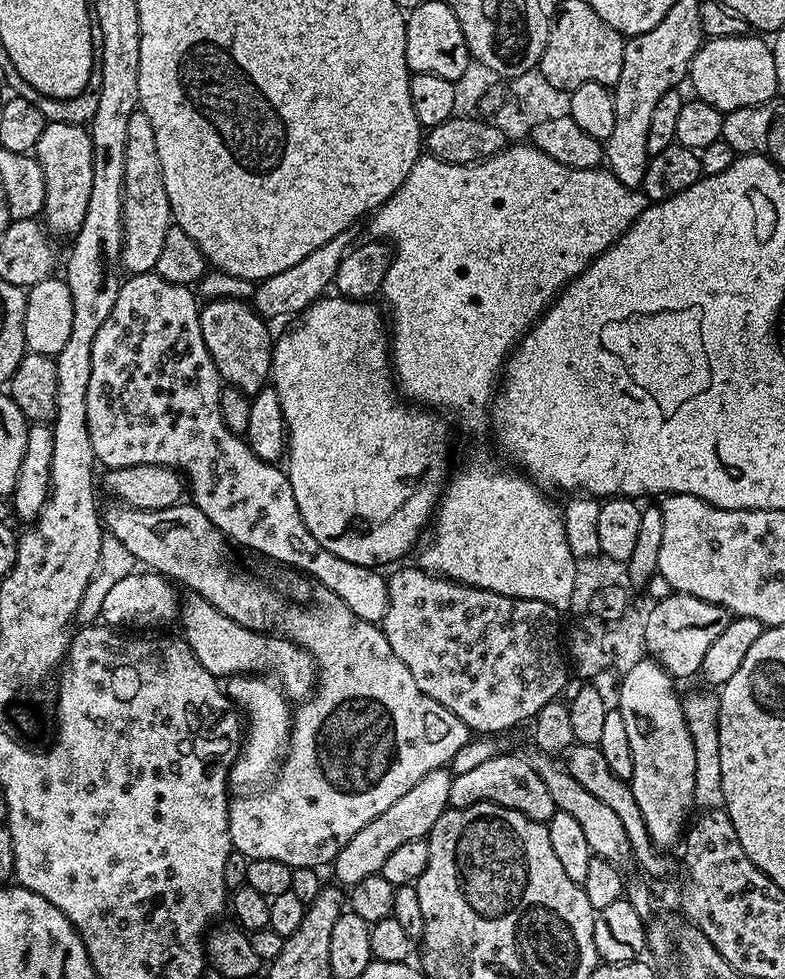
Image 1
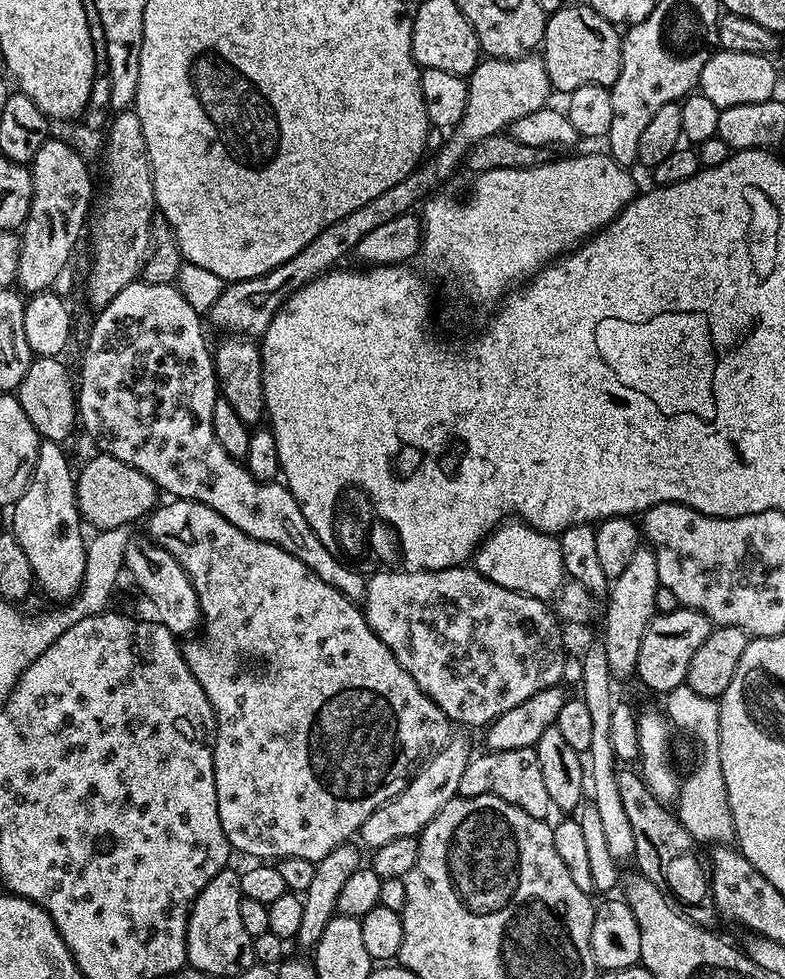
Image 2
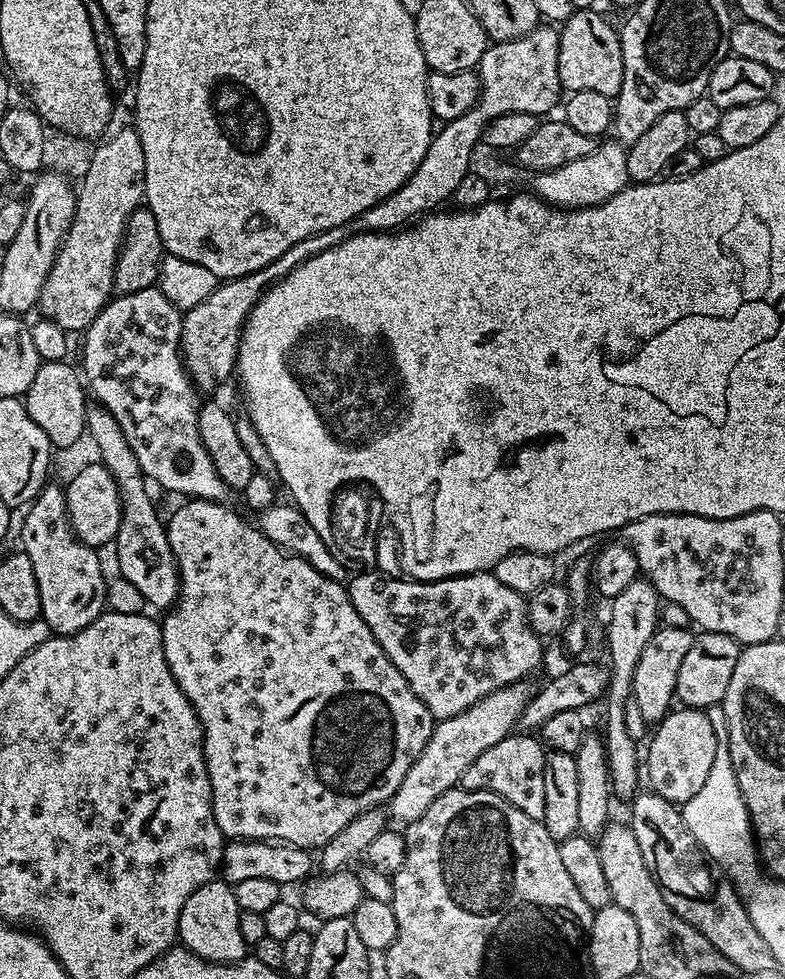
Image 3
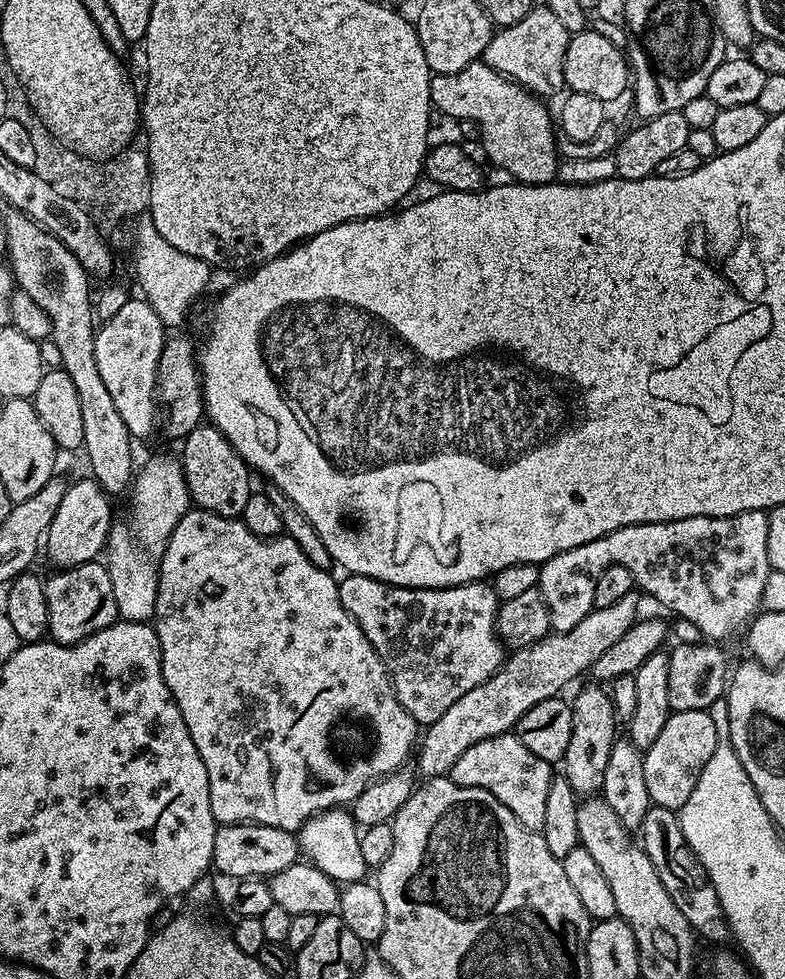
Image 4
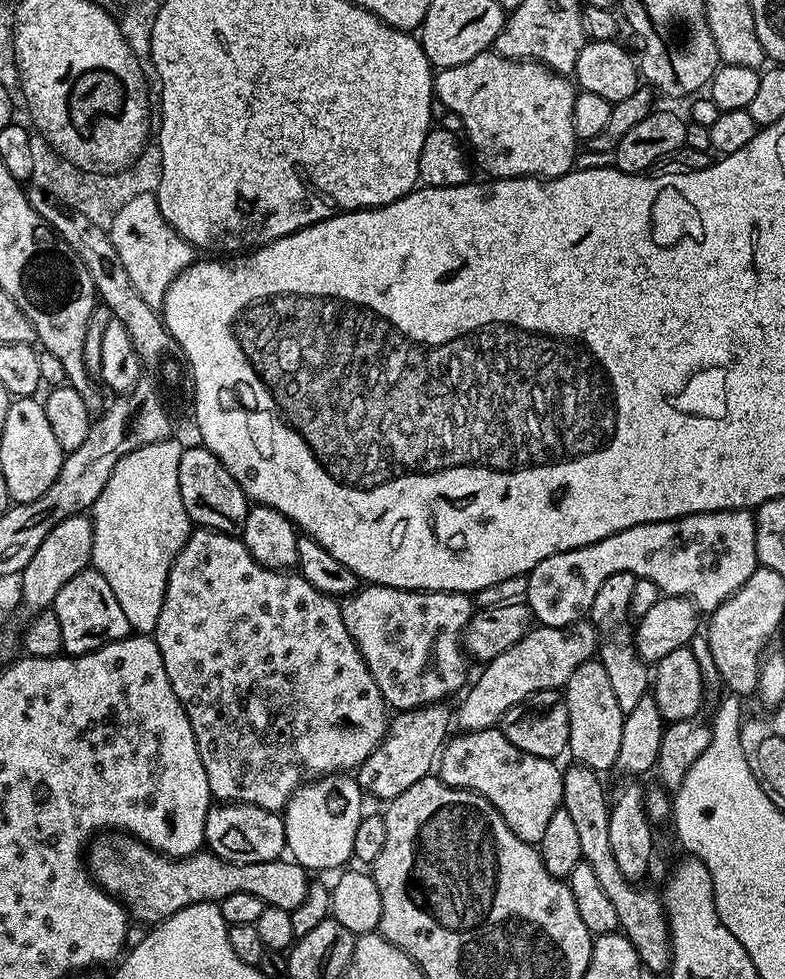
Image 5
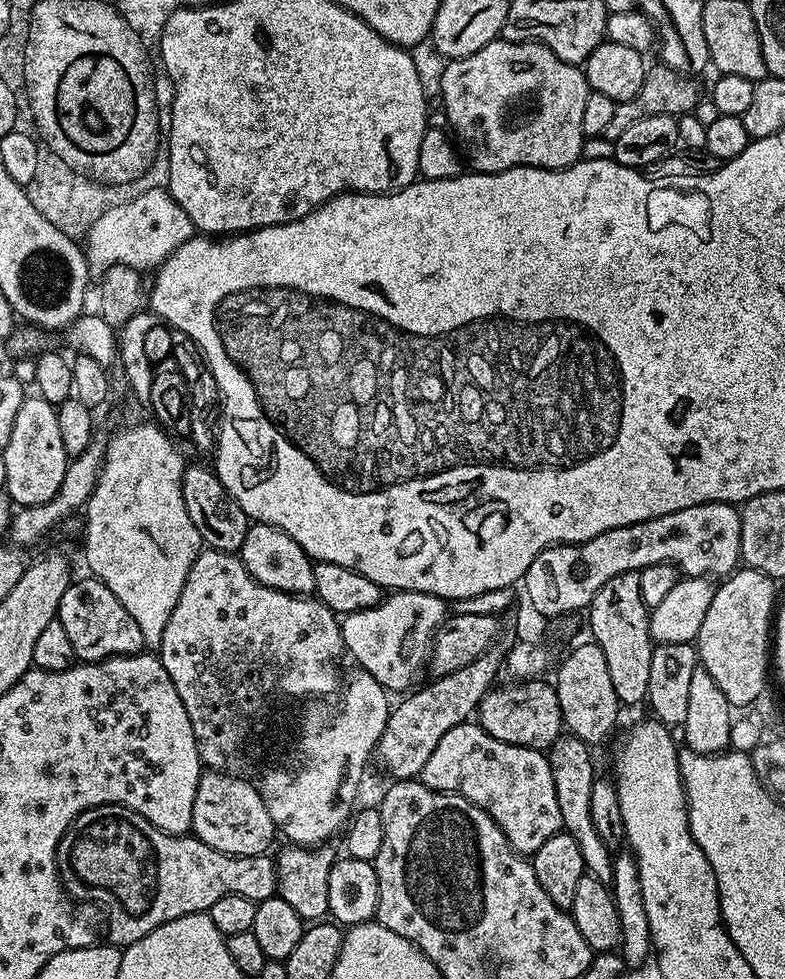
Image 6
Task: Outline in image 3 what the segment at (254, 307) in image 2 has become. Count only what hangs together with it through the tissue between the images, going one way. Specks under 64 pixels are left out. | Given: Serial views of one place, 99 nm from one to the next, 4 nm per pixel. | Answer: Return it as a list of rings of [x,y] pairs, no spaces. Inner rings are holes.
[[[538,26],[525,36],[489,43],[478,65],[480,96],[476,99],[475,106],[466,110],[466,114],[447,121],[442,134],[432,138],[422,162],[418,162],[418,170],[414,170],[414,174],[410,174],[410,178],[402,182],[402,186],[398,186],[394,194],[390,194],[382,202],[342,226],[334,226],[310,238],[302,238],[302,242],[294,242],[294,246],[290,246],[290,250],[286,250],[282,258],[274,258],[270,266],[262,266],[262,270],[254,270],[254,274],[217,283],[216,289],[208,298],[185,311],[180,350],[193,385],[201,393],[212,394],[228,375],[233,375],[236,349],[240,347],[244,323],[264,293],[283,276],[302,266],[302,262],[306,262],[314,254],[322,254],[324,250],[338,246],[347,236],[356,236],[359,232],[390,232],[403,229],[417,218],[423,218],[439,209],[443,200],[451,201],[459,190],[459,183],[469,174],[470,150],[480,142],[484,127],[492,119],[511,112],[530,114],[537,118],[547,117],[551,113],[548,111],[556,103],[557,107],[562,100],[558,78],[559,41],[560,34],[555,27]]]

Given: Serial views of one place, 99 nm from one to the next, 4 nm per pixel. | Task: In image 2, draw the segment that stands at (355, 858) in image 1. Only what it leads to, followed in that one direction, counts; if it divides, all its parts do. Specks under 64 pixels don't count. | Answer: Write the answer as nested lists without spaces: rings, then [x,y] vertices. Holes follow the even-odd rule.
[[[449,739],[448,745],[442,750],[427,757],[408,785],[395,798],[378,806],[378,810],[374,810],[370,818],[366,818],[358,833],[359,843],[365,849],[368,847],[368,850],[375,850],[380,846],[386,846],[386,842],[394,842],[394,838],[419,837],[424,827],[434,818],[434,814],[438,814],[438,810],[442,810],[446,802],[460,795],[458,782],[462,782],[462,774],[474,755],[474,749],[466,741],[456,739]]]

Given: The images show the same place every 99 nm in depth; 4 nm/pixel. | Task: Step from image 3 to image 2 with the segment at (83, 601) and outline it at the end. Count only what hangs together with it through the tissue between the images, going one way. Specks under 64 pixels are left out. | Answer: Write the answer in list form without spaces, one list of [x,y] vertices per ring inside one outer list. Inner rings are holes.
[[[53,440],[40,441],[32,480],[22,498],[10,508],[10,530],[14,538],[18,538],[26,558],[30,558],[39,591],[41,588],[50,599],[56,600],[52,602],[67,602],[79,594],[86,574],[86,535],[76,508],[76,476],[64,450],[64,444]]]

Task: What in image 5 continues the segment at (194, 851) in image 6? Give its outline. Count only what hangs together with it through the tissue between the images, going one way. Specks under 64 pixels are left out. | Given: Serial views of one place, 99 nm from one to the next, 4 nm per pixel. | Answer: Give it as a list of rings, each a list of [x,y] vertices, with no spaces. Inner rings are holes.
[[[112,830],[107,834],[97,835],[87,845],[86,867],[92,879],[104,891],[124,905],[129,917],[133,921],[141,920],[144,926],[155,926],[160,921],[178,914],[178,910],[203,900],[218,902],[222,898],[226,898],[226,894],[255,894],[257,898],[262,898],[264,905],[269,908],[292,912],[298,906],[302,906],[310,883],[309,873],[301,864],[297,864],[291,858],[281,858],[270,862],[235,864],[229,860],[220,860],[207,850],[195,852],[193,856],[173,858],[164,855],[163,852],[156,851],[155,848],[149,848],[148,845],[137,840],[135,836],[125,834],[120,830]]]

